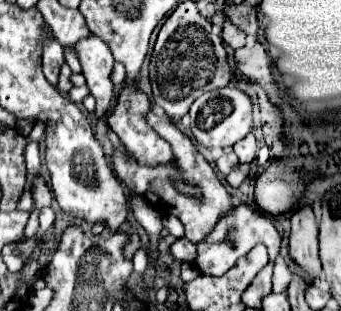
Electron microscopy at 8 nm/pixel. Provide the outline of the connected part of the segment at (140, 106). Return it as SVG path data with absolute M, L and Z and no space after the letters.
M127 87L121 91L121 95L117 97L117 105L113 109L113 113L109 115L109 127L119 135L121 143L137 157L139 163L143 165L161 165L161 163L169 163L173 153L171 153L171 145L161 139L147 123L145 123L145 113L149 111L149 99L145 97L145 93L141 93L135 87Z

